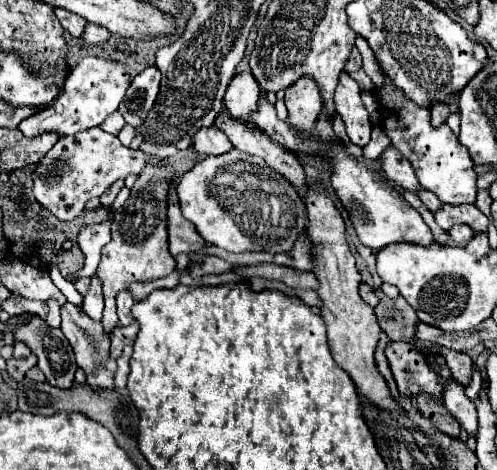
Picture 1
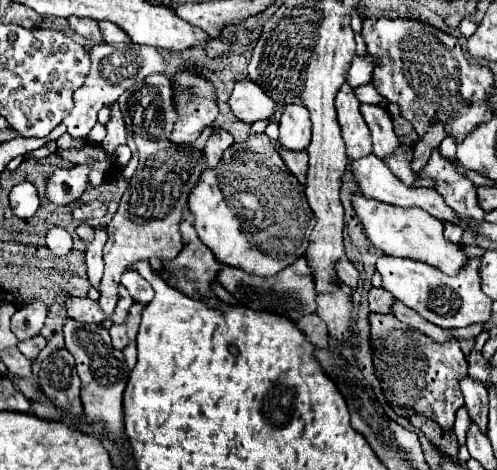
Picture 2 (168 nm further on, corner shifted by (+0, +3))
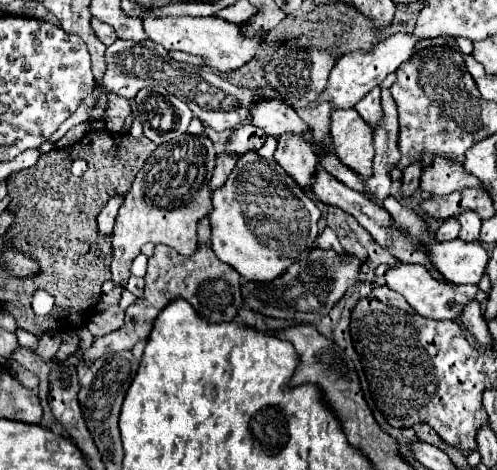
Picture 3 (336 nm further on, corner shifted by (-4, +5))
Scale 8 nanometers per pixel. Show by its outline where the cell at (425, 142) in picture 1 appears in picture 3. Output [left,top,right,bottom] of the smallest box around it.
[458,212,480,242]

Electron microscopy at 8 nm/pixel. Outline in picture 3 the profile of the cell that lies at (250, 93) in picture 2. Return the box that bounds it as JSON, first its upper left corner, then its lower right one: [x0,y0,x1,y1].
[252,102,312,136]

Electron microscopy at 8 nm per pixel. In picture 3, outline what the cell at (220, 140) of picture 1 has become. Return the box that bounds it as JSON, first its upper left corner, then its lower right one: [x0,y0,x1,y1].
[210,152,236,190]

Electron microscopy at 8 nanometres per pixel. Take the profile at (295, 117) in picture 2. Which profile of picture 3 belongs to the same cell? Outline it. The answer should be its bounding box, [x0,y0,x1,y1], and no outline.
[274,134,318,192]

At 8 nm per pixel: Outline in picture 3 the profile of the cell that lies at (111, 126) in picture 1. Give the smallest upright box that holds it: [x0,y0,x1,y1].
[112,134,218,286]

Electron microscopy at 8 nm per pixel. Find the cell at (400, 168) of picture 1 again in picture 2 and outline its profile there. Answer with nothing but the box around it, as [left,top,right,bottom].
[360,104,400,160]

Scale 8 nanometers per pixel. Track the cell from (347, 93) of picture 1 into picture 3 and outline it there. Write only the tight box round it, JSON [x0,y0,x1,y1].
[330,108,374,178]

